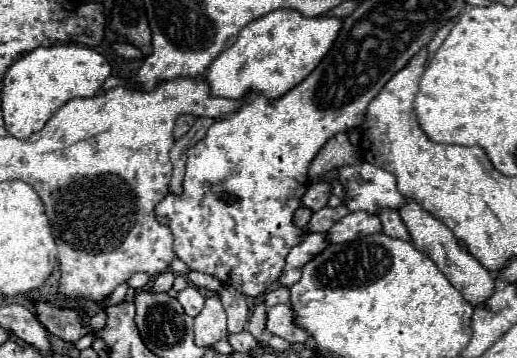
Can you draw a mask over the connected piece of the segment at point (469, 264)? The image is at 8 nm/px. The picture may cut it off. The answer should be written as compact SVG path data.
M407 201L399 209L399 215L411 235L411 243L417 249L423 249L435 261L435 265L445 273L449 283L455 289L459 289L459 293L465 297L465 301L471 303L473 307L487 307L487 297L491 297L491 293L495 291L495 279L477 259L473 259L467 251L463 251L459 247L459 241L455 239L451 229L447 225L443 225L439 219L435 219L429 211L425 211L417 201Z

